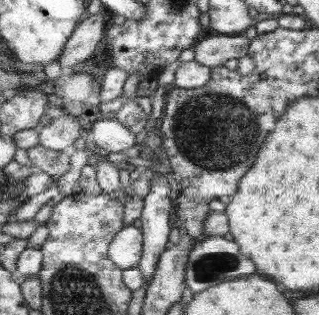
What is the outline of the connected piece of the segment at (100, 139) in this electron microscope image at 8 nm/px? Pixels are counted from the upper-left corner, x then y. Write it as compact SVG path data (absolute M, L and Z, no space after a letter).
M101 118L94 123L92 133L97 149L120 153L137 146L137 134L122 125L116 118Z

